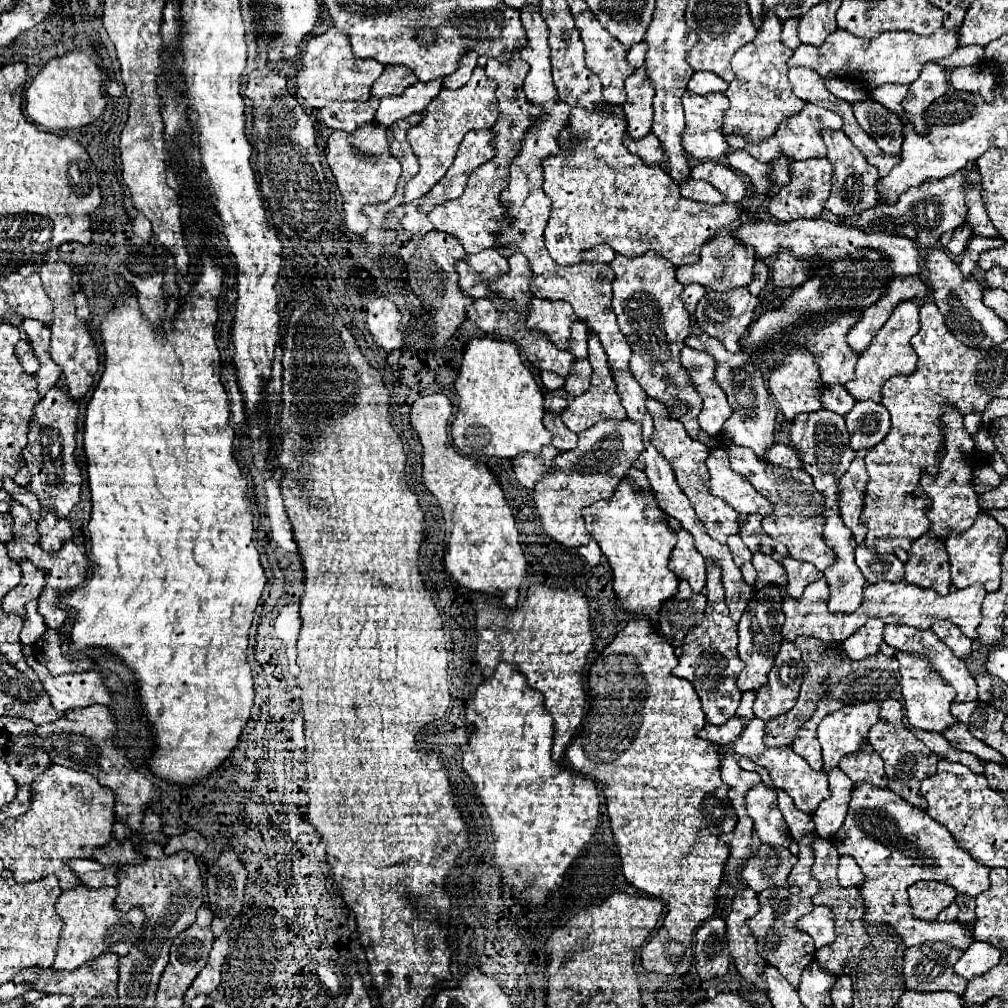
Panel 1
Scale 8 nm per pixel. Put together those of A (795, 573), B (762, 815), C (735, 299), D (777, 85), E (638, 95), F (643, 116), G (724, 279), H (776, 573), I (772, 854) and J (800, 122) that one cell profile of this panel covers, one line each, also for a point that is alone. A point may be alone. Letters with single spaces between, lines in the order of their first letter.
A
B
C
D
E F
G
H
I
J

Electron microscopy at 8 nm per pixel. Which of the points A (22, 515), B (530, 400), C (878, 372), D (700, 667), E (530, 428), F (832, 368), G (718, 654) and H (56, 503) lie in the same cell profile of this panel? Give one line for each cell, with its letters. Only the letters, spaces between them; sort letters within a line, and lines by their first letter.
A
B E
C
D G
F
H

